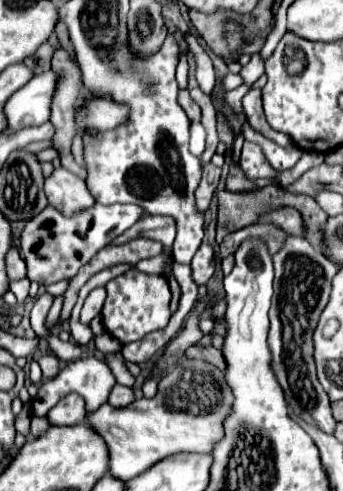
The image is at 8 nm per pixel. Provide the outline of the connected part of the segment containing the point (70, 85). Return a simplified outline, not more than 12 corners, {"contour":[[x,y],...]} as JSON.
{"contour":[[63,48],[51,56],[57,86],[51,102],[53,142],[63,168],[87,178],[71,154],[75,102],[83,82]]}

